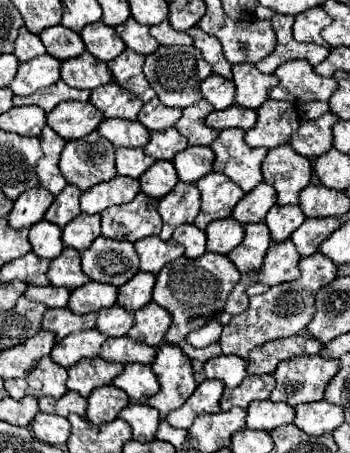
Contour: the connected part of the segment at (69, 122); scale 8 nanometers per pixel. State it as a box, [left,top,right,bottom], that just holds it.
[47,102,103,140]

